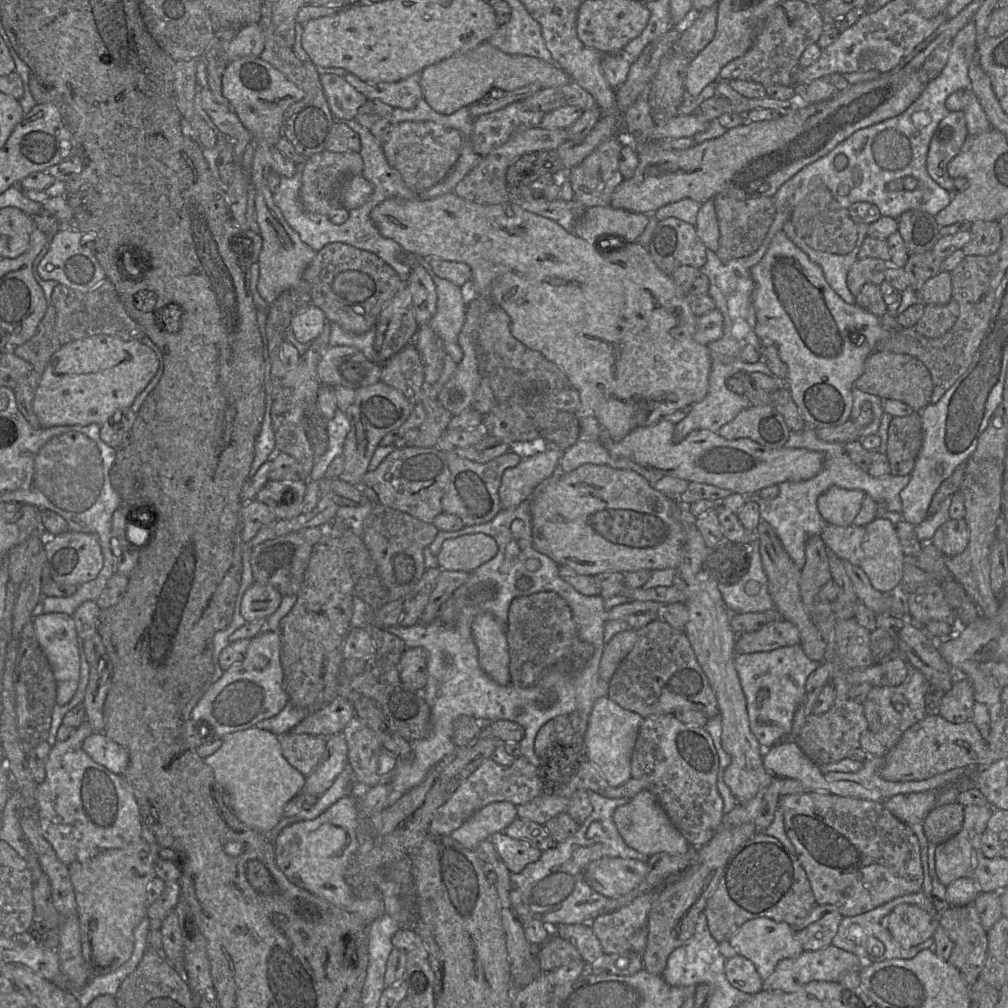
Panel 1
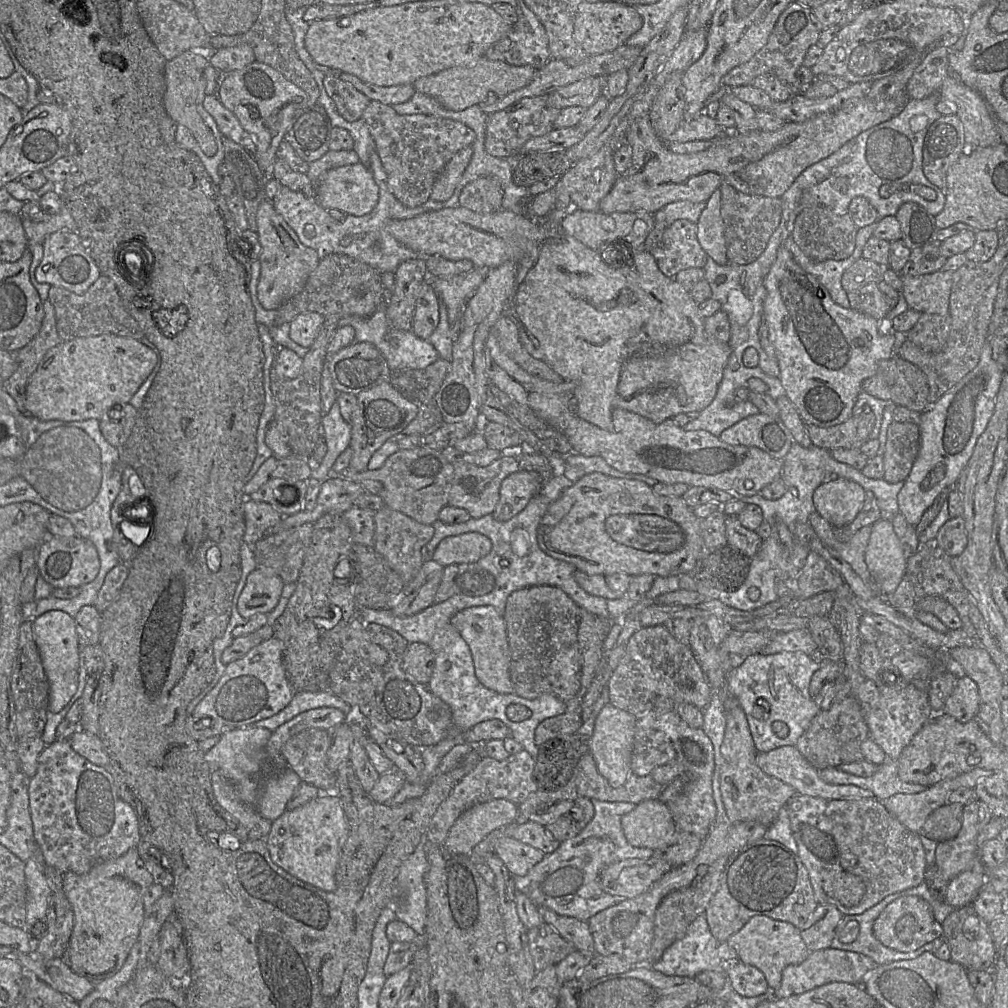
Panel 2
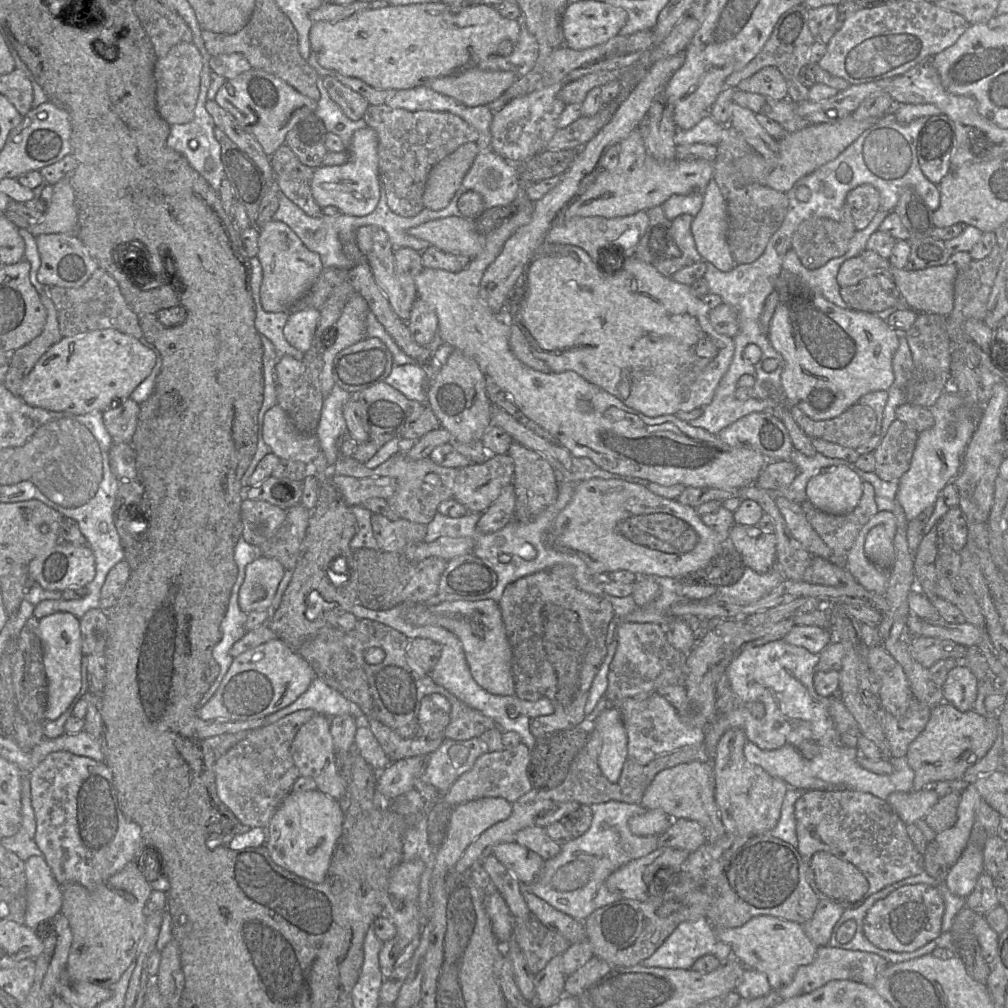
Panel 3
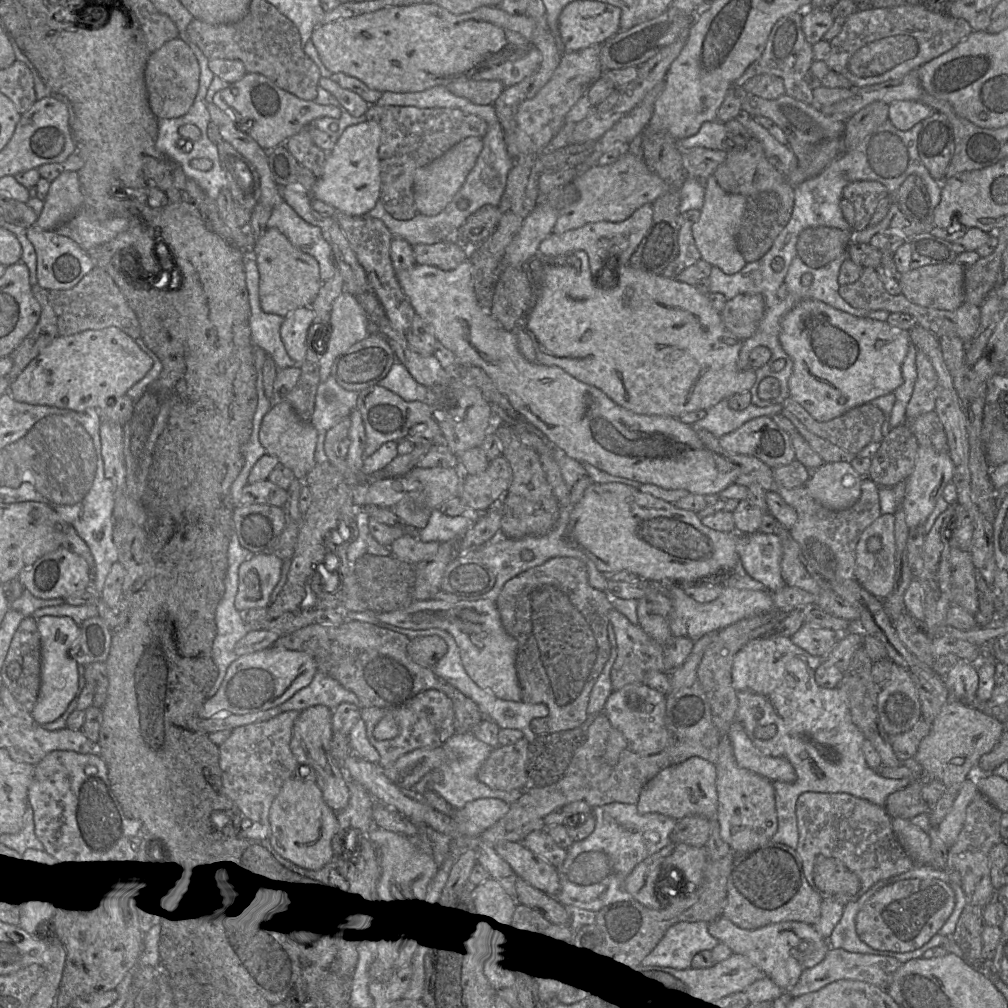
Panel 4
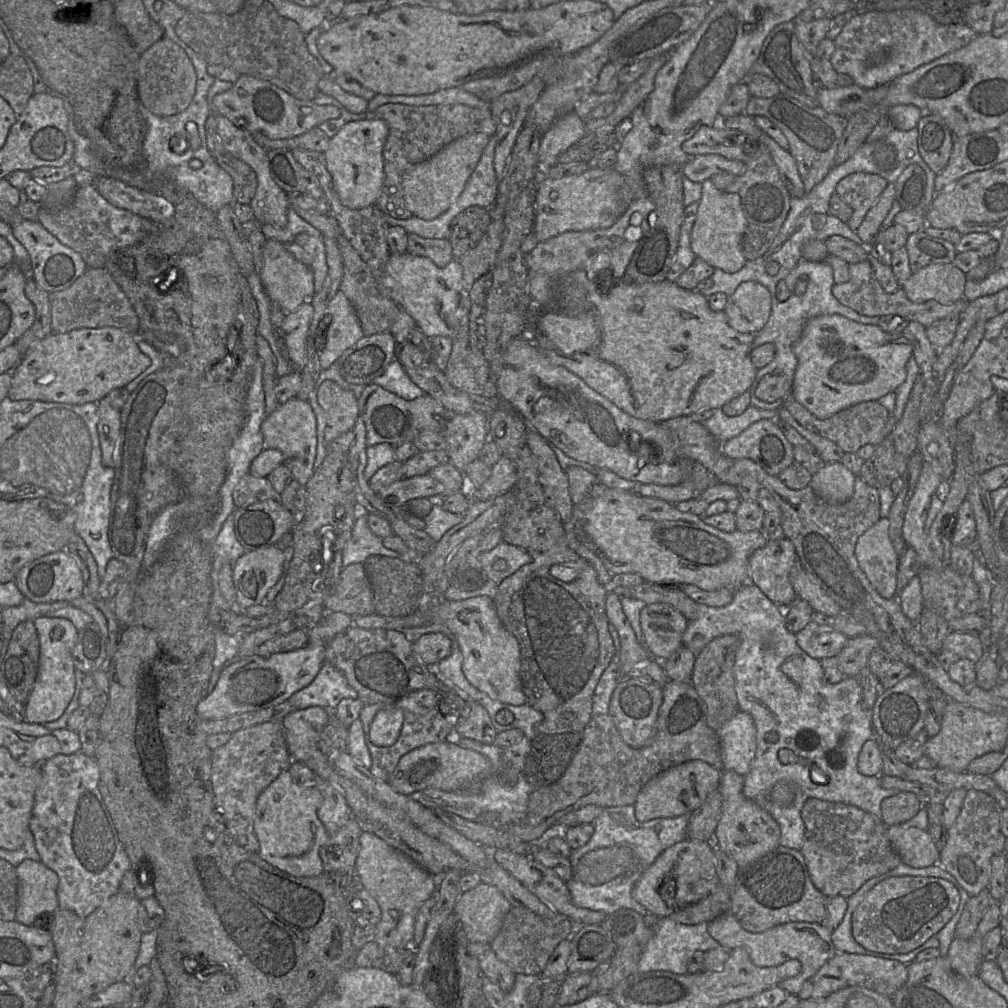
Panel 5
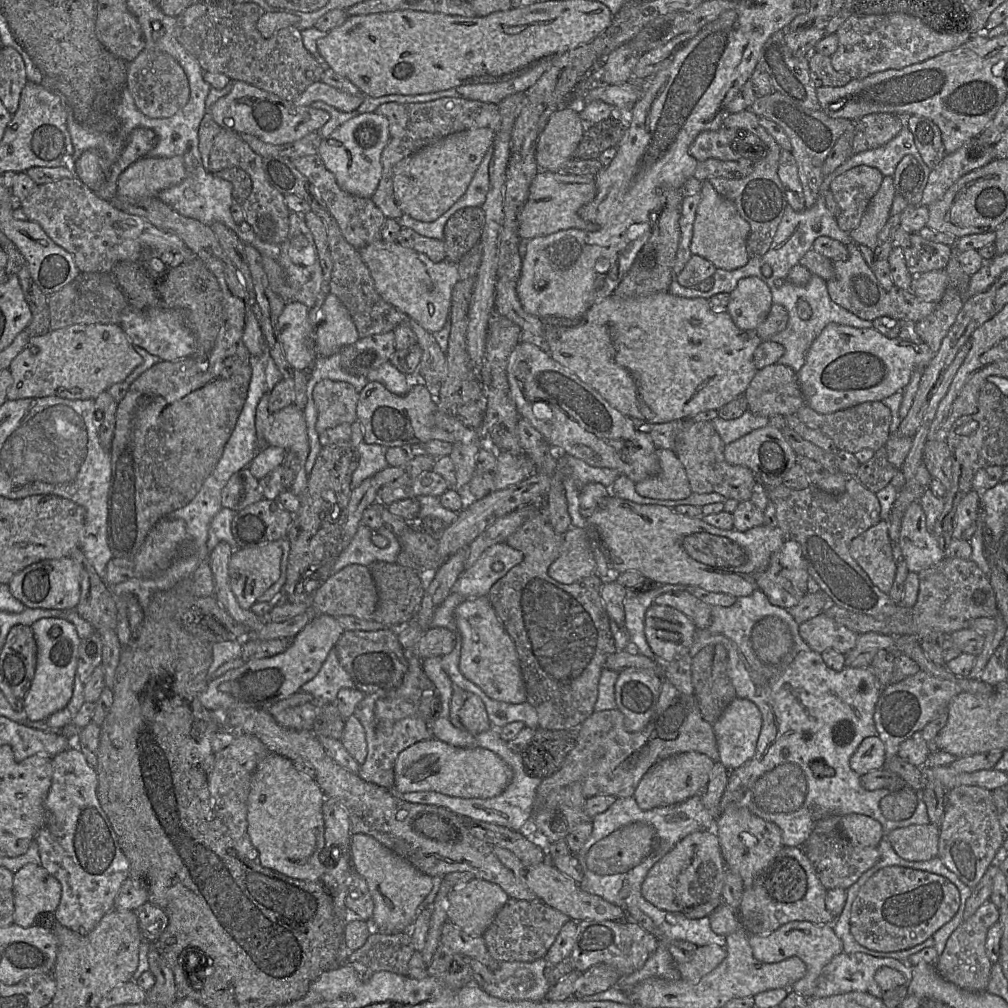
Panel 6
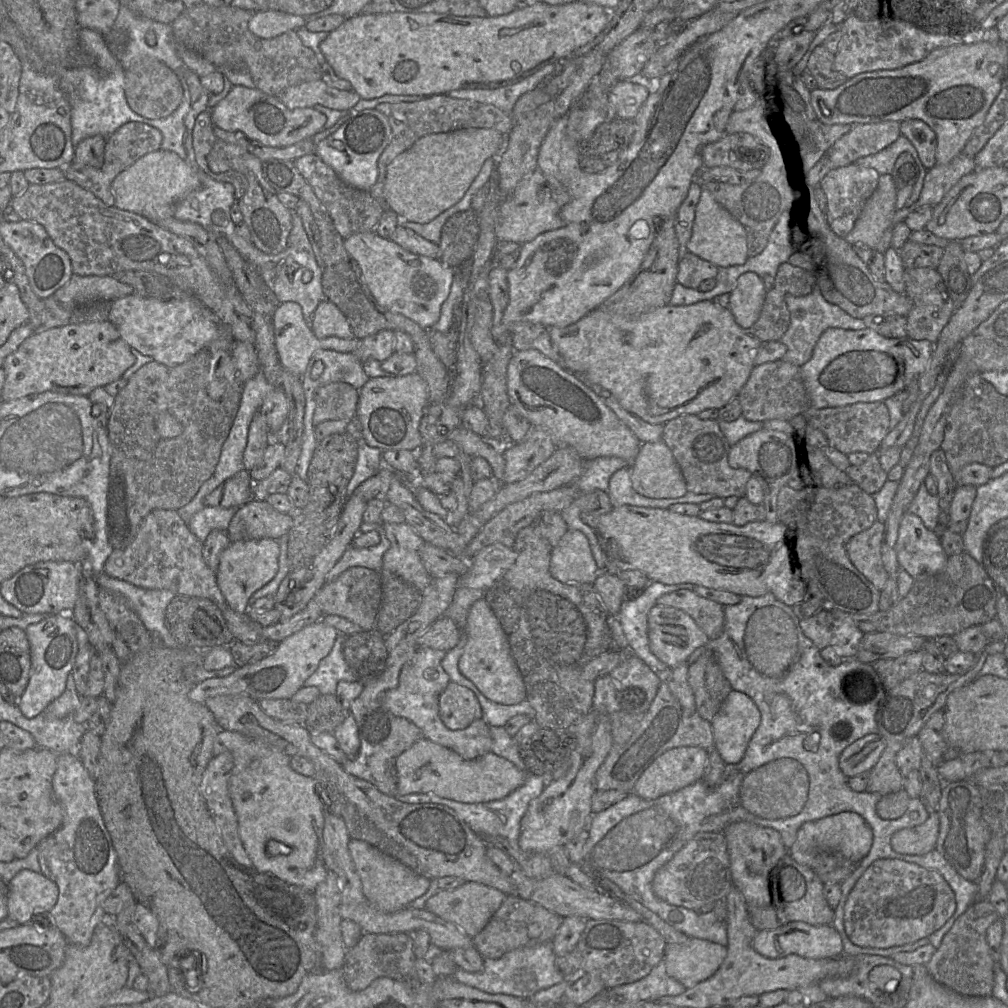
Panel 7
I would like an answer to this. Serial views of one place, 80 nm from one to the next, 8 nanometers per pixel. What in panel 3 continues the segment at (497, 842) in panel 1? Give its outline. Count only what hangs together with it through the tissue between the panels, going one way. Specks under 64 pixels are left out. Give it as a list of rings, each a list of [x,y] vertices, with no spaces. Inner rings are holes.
[[[516,841],[497,845],[492,855],[500,861],[522,885],[532,883],[540,874],[544,859]]]

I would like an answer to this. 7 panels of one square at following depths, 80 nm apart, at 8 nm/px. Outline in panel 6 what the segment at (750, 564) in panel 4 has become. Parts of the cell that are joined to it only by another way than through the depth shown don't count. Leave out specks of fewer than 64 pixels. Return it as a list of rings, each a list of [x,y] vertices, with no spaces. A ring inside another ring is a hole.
[[[785,539],[756,583],[772,605],[790,609],[809,592],[809,579],[800,544]]]

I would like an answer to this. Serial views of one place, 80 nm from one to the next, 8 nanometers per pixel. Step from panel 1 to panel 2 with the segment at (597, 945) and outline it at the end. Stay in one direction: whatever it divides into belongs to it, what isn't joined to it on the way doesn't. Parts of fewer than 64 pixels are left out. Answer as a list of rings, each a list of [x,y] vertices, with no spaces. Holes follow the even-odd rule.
[[[539,906],[538,911],[543,922],[553,927],[564,939],[571,942],[575,949],[588,953],[594,952],[594,941],[589,930],[588,922],[581,921],[574,917],[562,916],[554,911]]]

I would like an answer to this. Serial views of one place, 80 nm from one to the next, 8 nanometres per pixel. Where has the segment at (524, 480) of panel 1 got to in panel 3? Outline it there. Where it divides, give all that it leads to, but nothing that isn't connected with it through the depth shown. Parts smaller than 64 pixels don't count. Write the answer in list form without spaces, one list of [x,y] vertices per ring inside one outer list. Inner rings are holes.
[[[506,485],[499,497],[483,512],[477,522],[477,529],[484,534],[490,534],[503,528],[514,516],[516,496],[514,487]]]

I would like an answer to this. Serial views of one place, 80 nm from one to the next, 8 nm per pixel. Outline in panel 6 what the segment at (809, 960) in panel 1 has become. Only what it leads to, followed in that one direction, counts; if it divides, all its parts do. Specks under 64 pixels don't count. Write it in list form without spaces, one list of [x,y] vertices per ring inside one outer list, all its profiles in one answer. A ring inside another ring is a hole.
[[[842,952],[834,956],[831,961],[822,969],[816,981],[813,997],[821,998],[844,994],[852,991],[858,991],[869,993],[883,1001],[884,992],[893,991],[897,987],[889,989],[887,991],[881,990],[881,988],[874,979],[876,971],[881,967],[889,967],[899,971],[904,976],[905,980],[908,979],[908,984],[910,984],[912,981],[912,966],[910,966],[909,964],[902,963],[898,959],[875,957],[861,952]]]

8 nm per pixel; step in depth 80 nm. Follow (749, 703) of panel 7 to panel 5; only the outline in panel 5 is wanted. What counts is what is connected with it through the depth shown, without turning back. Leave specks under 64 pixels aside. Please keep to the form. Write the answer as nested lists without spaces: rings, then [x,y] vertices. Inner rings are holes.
[[[738,710],[718,731],[721,770],[740,775],[749,772],[756,751],[756,727],[752,716]]]

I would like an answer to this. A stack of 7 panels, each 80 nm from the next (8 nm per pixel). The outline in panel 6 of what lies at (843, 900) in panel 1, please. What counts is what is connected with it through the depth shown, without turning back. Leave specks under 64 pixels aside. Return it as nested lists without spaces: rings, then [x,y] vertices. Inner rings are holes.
[[[825,817],[819,820],[801,846],[826,890],[836,888],[847,890],[880,858],[877,846],[862,847],[853,844],[841,832],[839,823],[840,817]]]

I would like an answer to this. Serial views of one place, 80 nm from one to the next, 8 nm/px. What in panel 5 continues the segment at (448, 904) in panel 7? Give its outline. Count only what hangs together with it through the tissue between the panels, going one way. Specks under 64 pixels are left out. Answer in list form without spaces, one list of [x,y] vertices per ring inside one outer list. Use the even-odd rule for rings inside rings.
[[[481,881],[474,888],[460,893],[453,912],[459,917],[469,941],[490,944],[511,907],[498,888]]]

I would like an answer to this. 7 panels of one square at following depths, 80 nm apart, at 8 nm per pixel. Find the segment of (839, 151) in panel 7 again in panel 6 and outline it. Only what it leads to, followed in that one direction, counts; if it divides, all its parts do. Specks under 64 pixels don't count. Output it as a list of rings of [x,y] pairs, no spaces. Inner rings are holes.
[[[888,113],[869,114],[854,122],[853,154],[884,145],[904,127],[899,116]]]

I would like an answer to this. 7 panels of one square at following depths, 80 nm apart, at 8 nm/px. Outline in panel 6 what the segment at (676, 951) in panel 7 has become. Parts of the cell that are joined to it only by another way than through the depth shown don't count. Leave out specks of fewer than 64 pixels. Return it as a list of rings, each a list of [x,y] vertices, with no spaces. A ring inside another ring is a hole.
[[[710,944],[697,947],[690,961],[677,964],[680,979],[697,981],[713,971],[726,958],[725,947]]]

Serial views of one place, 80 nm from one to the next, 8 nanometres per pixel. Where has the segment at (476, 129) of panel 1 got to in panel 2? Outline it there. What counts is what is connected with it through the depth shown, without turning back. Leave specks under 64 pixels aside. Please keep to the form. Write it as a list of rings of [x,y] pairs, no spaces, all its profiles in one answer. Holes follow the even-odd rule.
[[[547,94],[525,97],[503,110],[490,114],[486,125],[486,151],[495,157],[515,159],[520,156],[520,150],[528,140],[550,132],[561,110],[549,106],[547,99]]]

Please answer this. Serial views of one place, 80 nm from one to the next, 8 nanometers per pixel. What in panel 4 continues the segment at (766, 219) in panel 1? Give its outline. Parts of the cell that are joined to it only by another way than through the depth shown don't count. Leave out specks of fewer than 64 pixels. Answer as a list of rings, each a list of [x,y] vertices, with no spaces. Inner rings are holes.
[[[738,118],[724,124],[728,130],[726,140],[733,141],[733,146],[727,151],[726,159],[717,167],[713,176],[723,190],[732,194],[741,194],[746,200],[745,212],[737,233],[737,247],[746,263],[750,263],[759,260],[768,252],[776,237],[787,225],[794,206],[794,188],[786,181],[785,176],[769,162],[762,144],[745,128]],[[733,135],[741,135],[745,139],[745,144],[742,146],[736,145]]]

